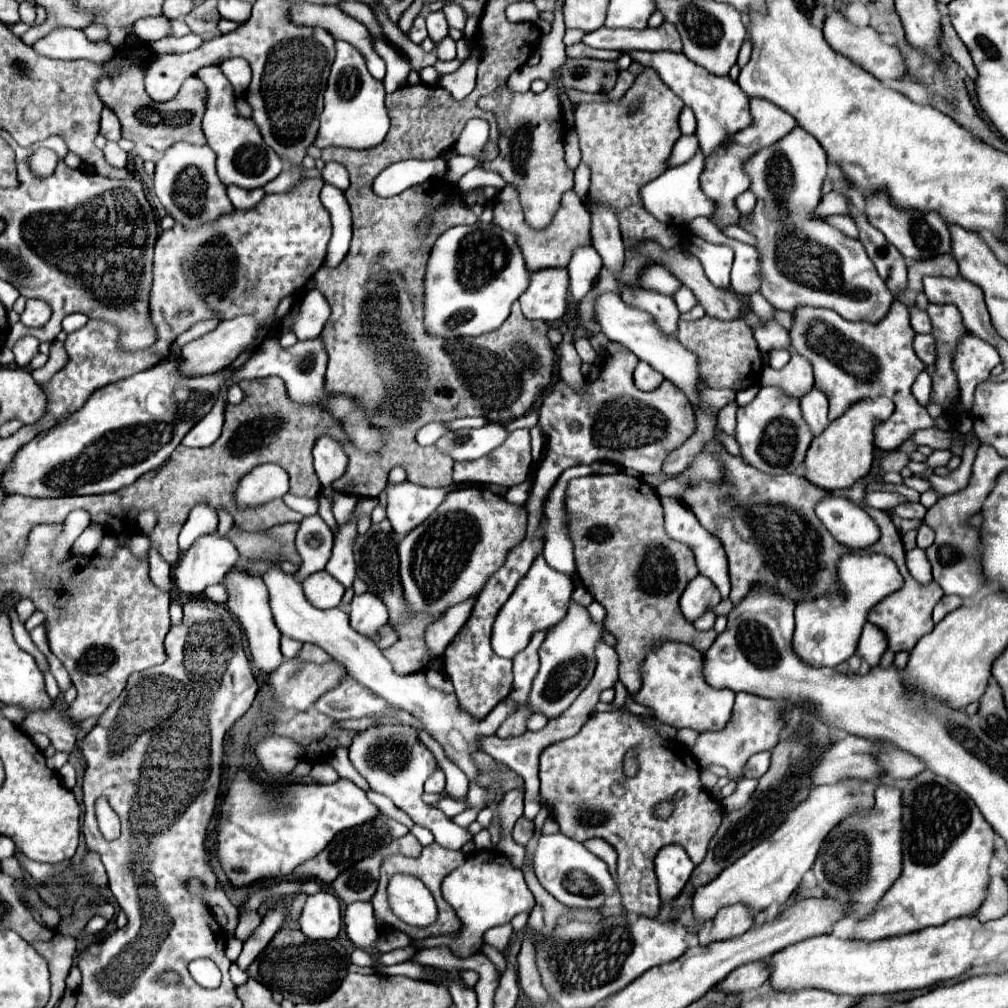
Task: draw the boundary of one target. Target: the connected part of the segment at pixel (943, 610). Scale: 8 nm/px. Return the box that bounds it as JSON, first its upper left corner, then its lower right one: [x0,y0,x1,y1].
[934,596,962,622]

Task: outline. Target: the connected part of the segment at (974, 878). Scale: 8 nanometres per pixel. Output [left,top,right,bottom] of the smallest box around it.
[854,770,994,940]

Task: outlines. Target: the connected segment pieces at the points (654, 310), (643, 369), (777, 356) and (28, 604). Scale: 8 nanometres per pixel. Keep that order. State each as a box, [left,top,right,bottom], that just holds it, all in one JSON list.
[[622,290,680,336],[634,362,664,390],[770,350,790,370],[16,599,36,622]]

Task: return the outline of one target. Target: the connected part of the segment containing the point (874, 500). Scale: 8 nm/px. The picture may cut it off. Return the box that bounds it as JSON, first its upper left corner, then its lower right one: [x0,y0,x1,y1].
[864,492,904,510]

